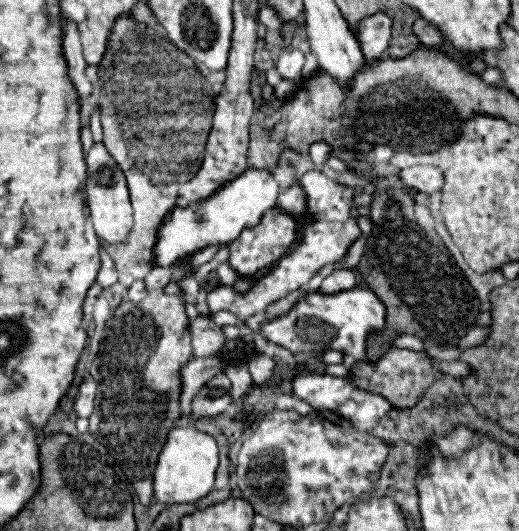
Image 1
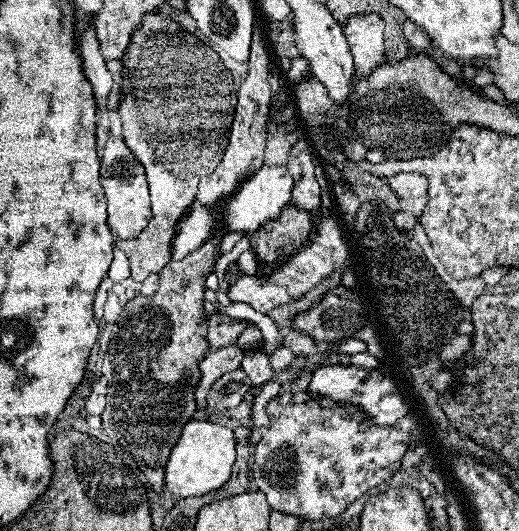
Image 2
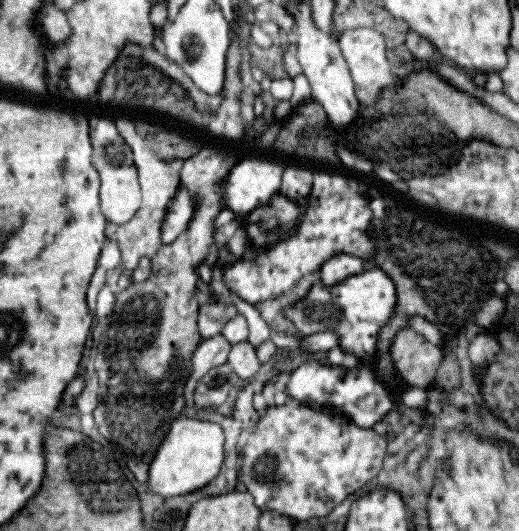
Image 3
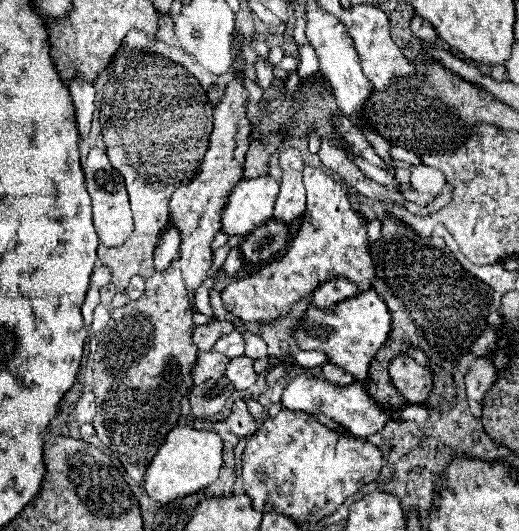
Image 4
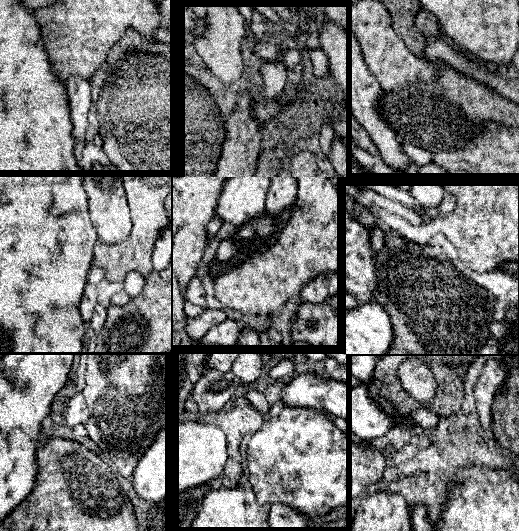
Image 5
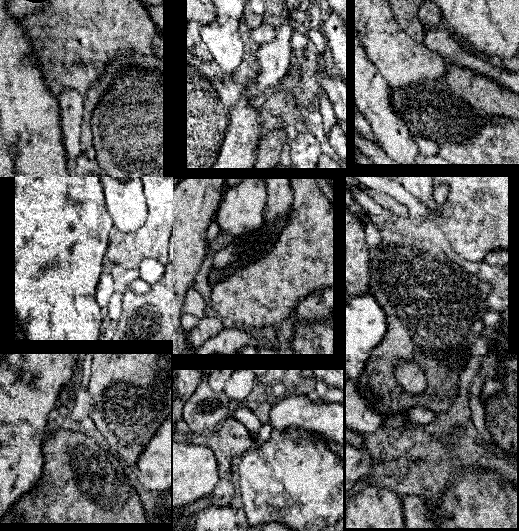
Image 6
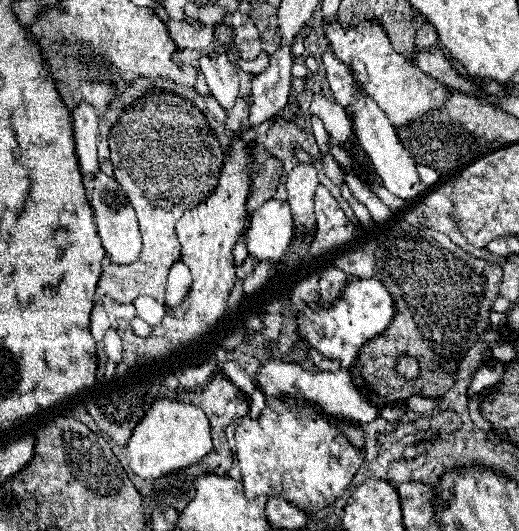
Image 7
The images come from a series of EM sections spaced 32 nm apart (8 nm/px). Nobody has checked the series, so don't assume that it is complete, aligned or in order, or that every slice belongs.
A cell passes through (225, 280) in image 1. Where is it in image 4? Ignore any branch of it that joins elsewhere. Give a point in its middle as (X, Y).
(233, 264)

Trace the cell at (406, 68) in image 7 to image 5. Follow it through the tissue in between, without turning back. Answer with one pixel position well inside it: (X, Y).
(386, 56)

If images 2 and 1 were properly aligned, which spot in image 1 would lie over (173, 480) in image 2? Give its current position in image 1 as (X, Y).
(158, 486)

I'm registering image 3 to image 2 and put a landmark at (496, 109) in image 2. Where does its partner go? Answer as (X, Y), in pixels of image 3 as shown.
(504, 120)

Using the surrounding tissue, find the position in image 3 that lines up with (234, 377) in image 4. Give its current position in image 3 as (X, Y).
(238, 364)

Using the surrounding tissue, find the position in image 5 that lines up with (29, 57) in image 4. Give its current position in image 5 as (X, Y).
(25, 49)

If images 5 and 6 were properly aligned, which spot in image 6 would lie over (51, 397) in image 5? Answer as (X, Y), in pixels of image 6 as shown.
(57, 388)

